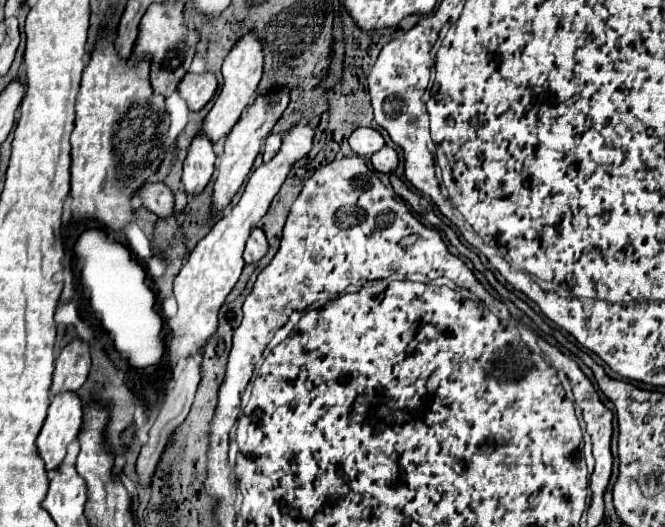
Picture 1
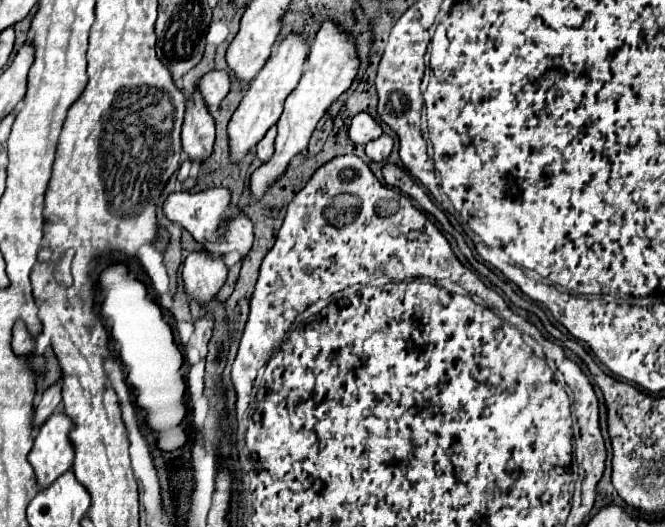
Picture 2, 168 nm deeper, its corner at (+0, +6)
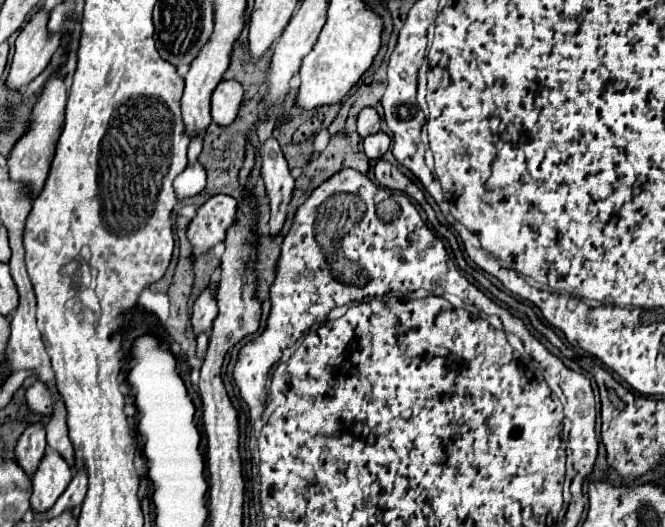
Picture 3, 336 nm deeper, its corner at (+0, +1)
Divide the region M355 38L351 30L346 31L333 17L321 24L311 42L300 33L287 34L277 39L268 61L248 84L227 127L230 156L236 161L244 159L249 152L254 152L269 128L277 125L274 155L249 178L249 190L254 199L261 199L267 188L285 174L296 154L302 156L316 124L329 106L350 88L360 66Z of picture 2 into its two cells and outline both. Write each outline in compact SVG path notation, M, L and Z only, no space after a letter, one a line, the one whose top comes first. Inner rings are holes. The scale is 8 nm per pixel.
M333 17L321 24L316 37L310 42L309 54L303 66L303 75L296 89L288 95L282 115L277 122L277 136L275 138L275 152L269 162L259 166L249 178L249 190L254 199L261 199L271 184L276 183L287 167L292 164L292 158L298 154L302 156L308 147L310 136L317 127L319 120L326 114L343 92L352 84L360 66L360 56L356 50L356 41L351 30L346 31Z
M300 33L287 34L284 38L277 39L268 61L248 84L240 106L236 108L228 124L230 156L233 160L244 159L249 152L254 152L256 144L264 138L269 128L277 125L288 95L301 80L309 50L310 41Z

